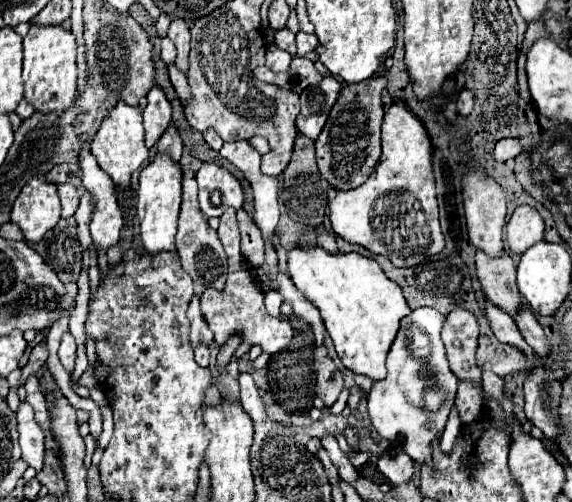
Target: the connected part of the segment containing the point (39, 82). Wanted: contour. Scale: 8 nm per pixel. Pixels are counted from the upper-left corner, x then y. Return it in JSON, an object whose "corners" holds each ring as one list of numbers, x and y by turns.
{"corners":[[31,24,29,34,23,38,23,82,25,82,25,98,37,112,63,112,75,102,77,92,77,40,71,30,63,26,37,26]]}

